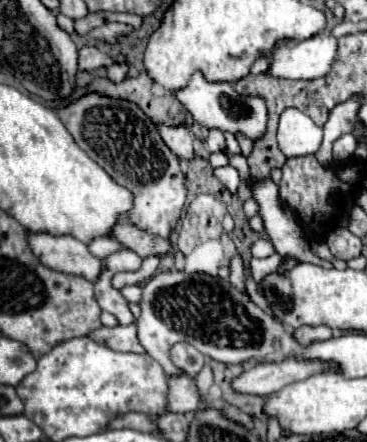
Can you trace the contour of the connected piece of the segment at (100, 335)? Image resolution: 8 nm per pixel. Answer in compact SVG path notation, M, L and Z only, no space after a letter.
M129 324L129 326L115 326L115 328L97 328L93 332L87 334L89 338L93 338L95 342L111 348L111 350L117 350L117 352L137 352L137 354L143 354L143 346L139 344L137 340L137 328L135 324Z

